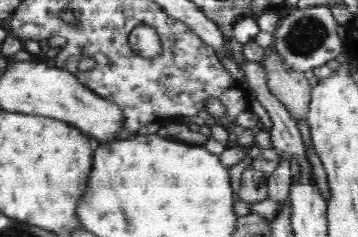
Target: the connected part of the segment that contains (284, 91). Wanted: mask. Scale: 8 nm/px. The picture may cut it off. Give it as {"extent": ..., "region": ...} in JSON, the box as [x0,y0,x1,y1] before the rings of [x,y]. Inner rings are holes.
{"extent":[260,48,311,119],"region":[[[269,48],[266,57],[260,62],[265,71],[268,89],[290,112],[292,119],[306,119],[311,100],[311,87],[304,72],[286,70],[280,54]]]}

